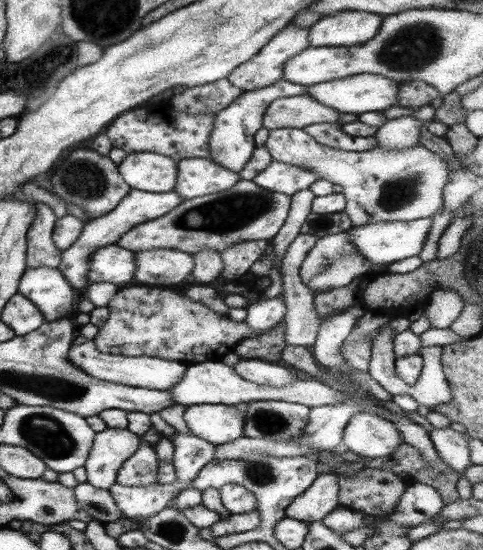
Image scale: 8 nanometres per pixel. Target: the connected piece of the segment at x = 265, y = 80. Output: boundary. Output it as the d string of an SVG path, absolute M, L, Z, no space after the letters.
M288 25L254 57L233 69L227 78L243 91L262 89L283 79L284 64L310 46L309 29Z

